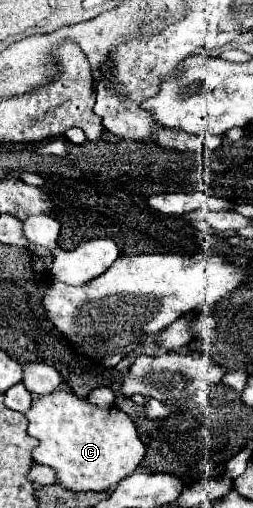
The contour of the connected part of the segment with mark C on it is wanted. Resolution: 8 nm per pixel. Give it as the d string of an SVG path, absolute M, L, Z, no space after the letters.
M55 390L51 394L43 394L37 400L33 400L31 408L25 412L25 418L29 420L29 434L39 440L39 446L33 448L33 460L37 464L45 464L55 468L57 472L57 484L73 490L73 492L107 492L113 486L117 486L123 478L133 474L137 466L141 464L145 456L145 444L139 440L137 428L131 422L131 418L115 408L99 408L91 402L87 402L81 396L75 396L75 392L69 390Z

